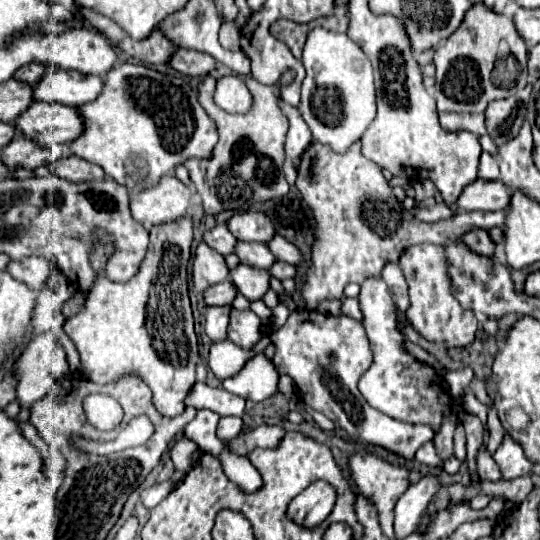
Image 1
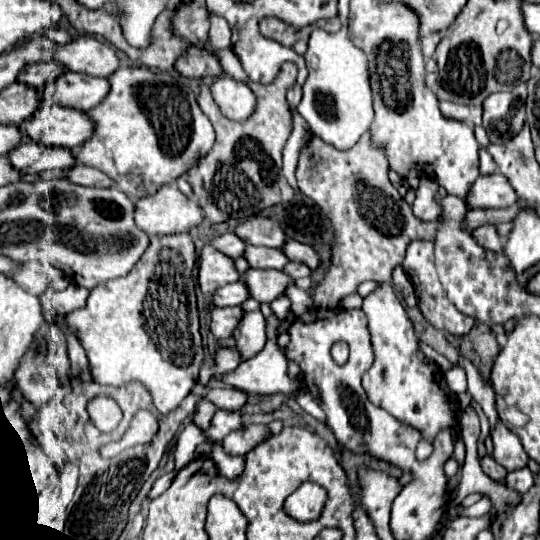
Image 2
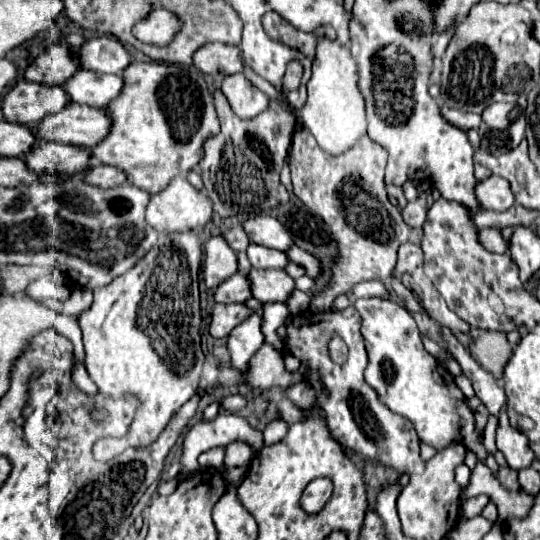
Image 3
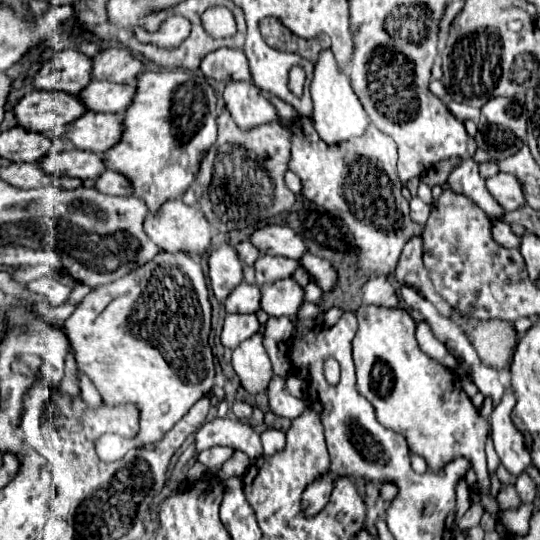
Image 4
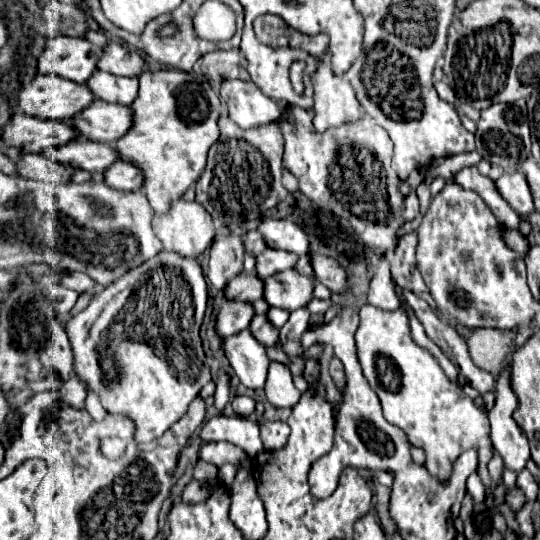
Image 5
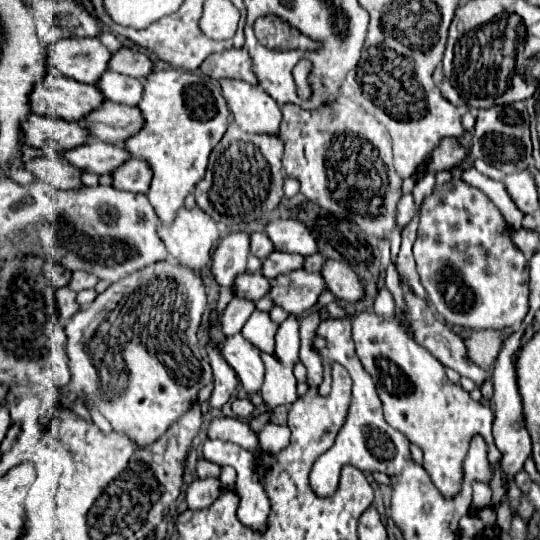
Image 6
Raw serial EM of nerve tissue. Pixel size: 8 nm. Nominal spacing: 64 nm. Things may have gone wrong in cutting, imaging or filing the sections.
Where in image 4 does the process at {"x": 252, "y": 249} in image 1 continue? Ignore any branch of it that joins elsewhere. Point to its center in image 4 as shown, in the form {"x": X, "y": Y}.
{"x": 269, "y": 269}

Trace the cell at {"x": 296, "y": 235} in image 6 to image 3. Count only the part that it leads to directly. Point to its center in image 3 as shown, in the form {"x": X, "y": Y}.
{"x": 269, "y": 232}

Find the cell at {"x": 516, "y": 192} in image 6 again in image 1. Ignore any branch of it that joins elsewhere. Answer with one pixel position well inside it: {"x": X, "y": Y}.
{"x": 491, "y": 196}

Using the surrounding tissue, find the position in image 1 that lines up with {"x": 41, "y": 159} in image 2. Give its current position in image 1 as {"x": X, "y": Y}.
{"x": 45, "y": 154}

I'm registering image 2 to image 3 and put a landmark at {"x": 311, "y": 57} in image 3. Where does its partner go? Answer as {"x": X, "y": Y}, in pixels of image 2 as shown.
{"x": 307, "y": 55}

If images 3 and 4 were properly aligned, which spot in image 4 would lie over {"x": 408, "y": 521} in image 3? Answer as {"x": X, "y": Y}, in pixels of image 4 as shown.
{"x": 402, "y": 534}

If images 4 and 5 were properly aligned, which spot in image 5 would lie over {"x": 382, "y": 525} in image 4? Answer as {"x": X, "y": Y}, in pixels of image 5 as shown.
{"x": 385, "y": 512}

